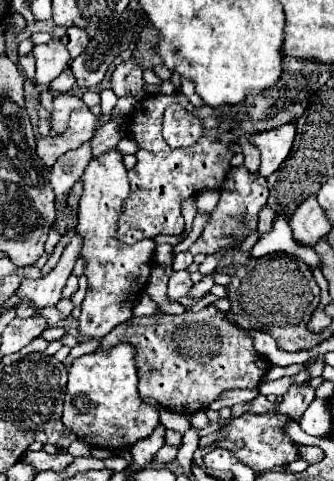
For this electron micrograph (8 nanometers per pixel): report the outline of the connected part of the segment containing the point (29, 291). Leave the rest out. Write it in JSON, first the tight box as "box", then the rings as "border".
{"box":[17,238,81,316],"border":[[[73,238],[71,244],[63,250],[59,264],[41,280],[23,280],[17,295],[29,298],[35,304],[35,316],[41,316],[41,310],[47,306],[55,306],[61,300],[61,290],[73,270],[77,254],[81,250],[81,238]]]}

